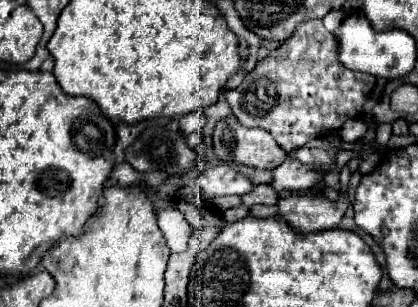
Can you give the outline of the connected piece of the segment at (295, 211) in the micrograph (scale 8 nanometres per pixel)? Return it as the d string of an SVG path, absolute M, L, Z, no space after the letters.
M346 164L339 176L340 197L334 202L324 196L306 196L306 194L280 198L278 202L280 216L284 216L296 232L320 232L320 230L336 228L348 208L348 198L344 194L350 177L351 172Z

